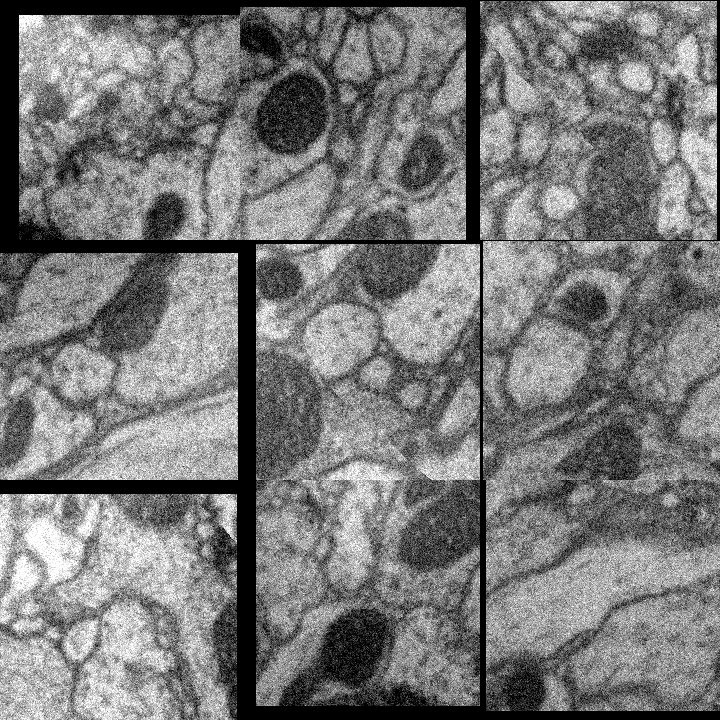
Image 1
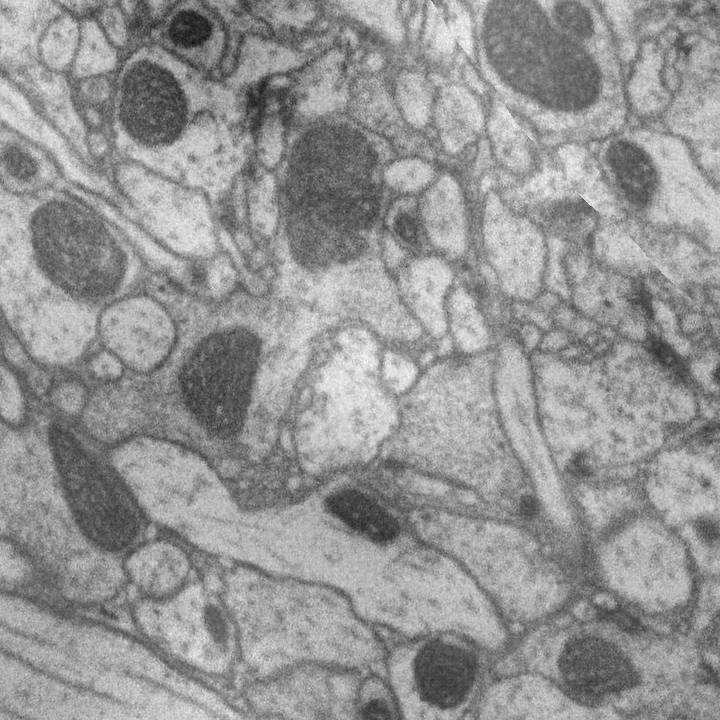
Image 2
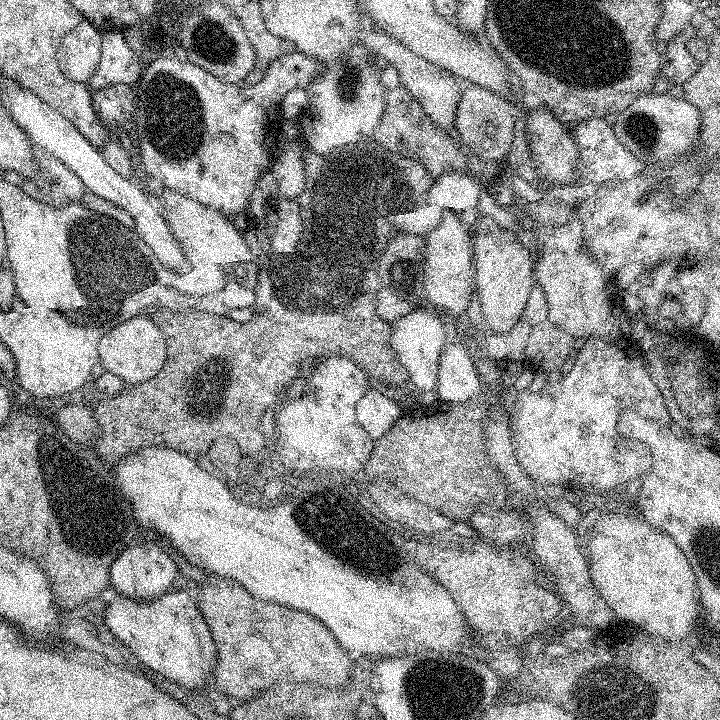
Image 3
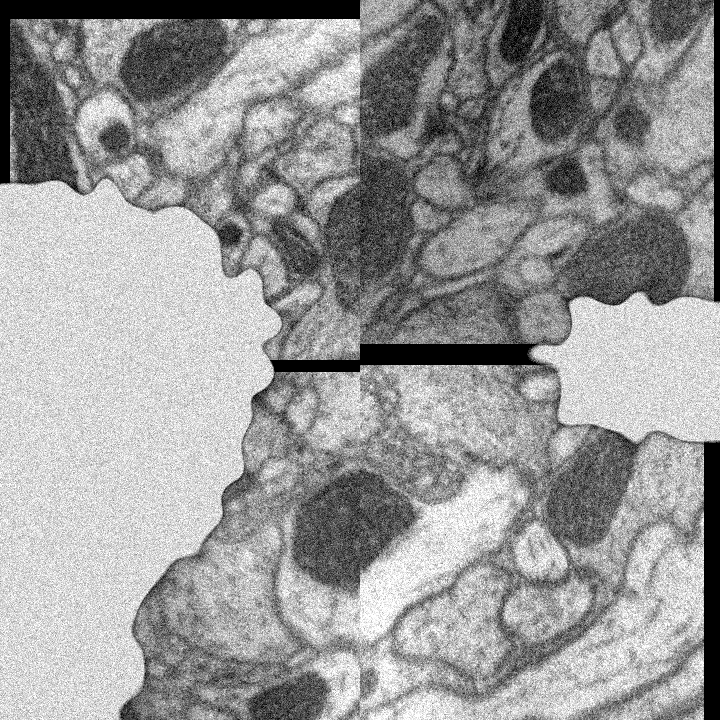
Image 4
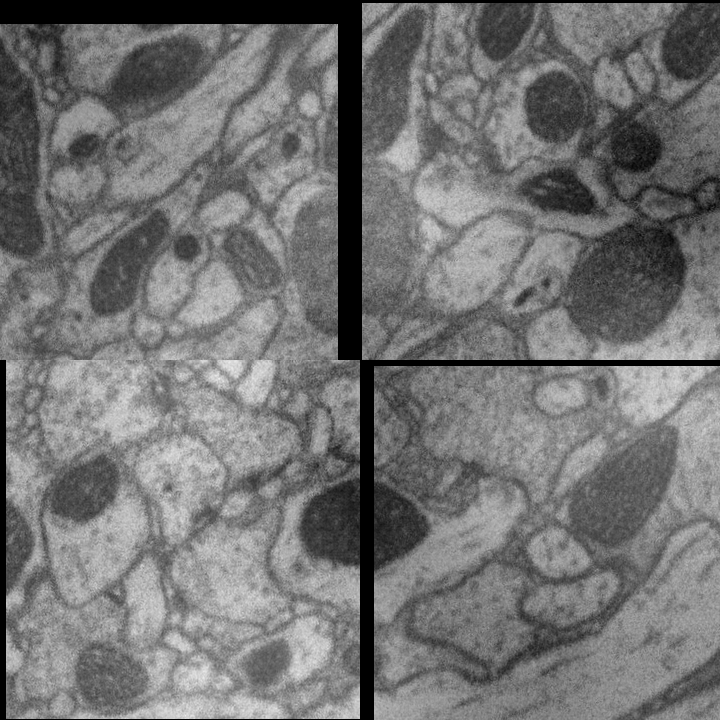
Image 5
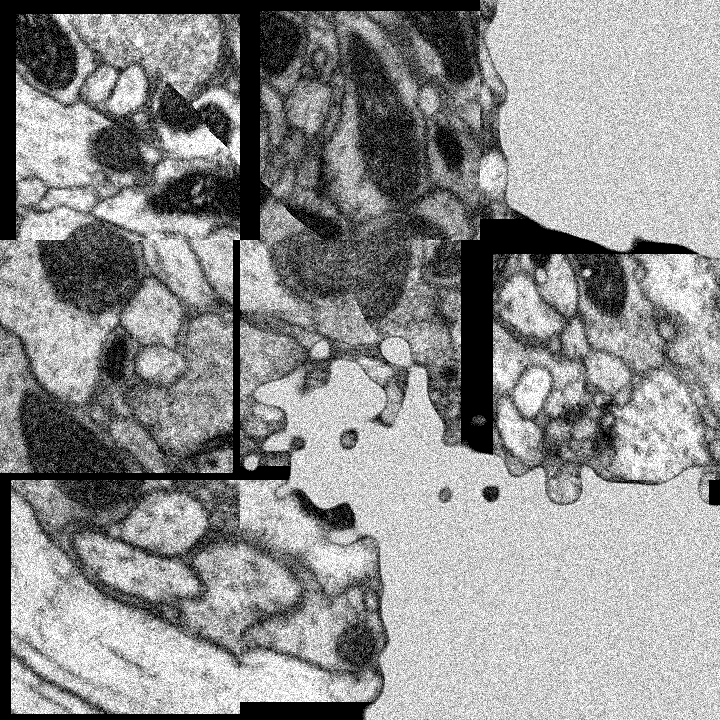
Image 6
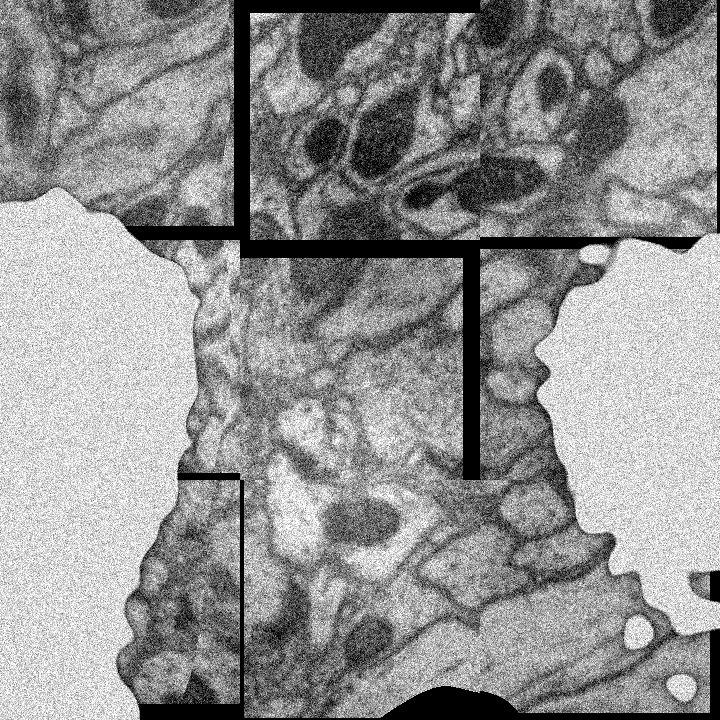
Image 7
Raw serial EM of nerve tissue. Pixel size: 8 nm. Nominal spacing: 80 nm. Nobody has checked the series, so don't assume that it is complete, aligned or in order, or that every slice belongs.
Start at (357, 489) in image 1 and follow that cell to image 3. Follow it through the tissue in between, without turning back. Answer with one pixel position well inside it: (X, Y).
(676, 64)

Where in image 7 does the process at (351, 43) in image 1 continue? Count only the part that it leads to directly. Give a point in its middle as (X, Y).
(600, 70)

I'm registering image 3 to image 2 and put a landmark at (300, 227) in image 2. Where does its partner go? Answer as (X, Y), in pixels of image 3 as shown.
(281, 260)

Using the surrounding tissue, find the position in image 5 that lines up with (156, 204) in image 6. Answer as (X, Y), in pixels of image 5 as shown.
(577, 206)

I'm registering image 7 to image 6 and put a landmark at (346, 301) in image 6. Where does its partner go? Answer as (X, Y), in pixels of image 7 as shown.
(307, 323)

